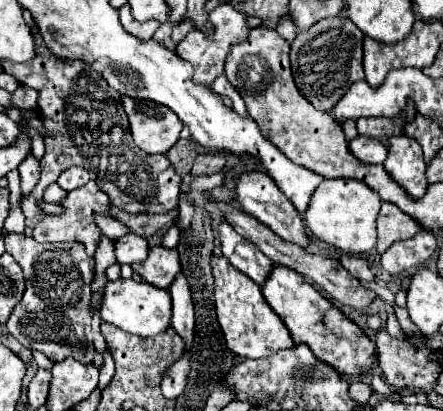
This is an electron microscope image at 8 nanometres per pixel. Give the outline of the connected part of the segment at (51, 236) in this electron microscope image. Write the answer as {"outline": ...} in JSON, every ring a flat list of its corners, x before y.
{"outline":[[89,180,85,186,81,186,79,190,73,190,69,192,61,202,59,206,63,208,61,214,53,216,53,214,45,214,35,230,33,230,33,238,37,242,79,242,85,246,85,252,89,258,95,256,95,250,97,250,97,244,99,244,99,238,101,238,101,230,99,226,95,224,95,214,103,214,103,216,111,216,111,202,109,202,109,196,99,190,99,186,95,184,95,180]]}

